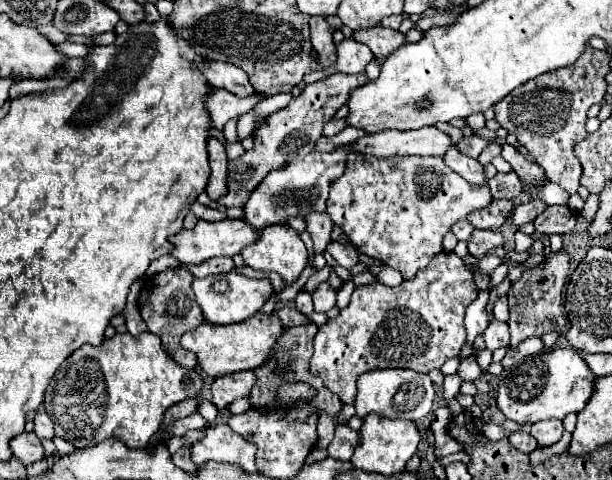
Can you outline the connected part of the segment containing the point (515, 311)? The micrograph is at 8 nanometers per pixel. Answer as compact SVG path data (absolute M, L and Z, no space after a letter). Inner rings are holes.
M566 251L550 253L548 261L540 269L530 269L522 273L522 277L512 283L508 291L508 303L510 303L510 345L516 347L526 337L540 337L550 331L562 331L564 329L564 313L562 313L562 289L566 283L566 275L570 269L570 257Z

